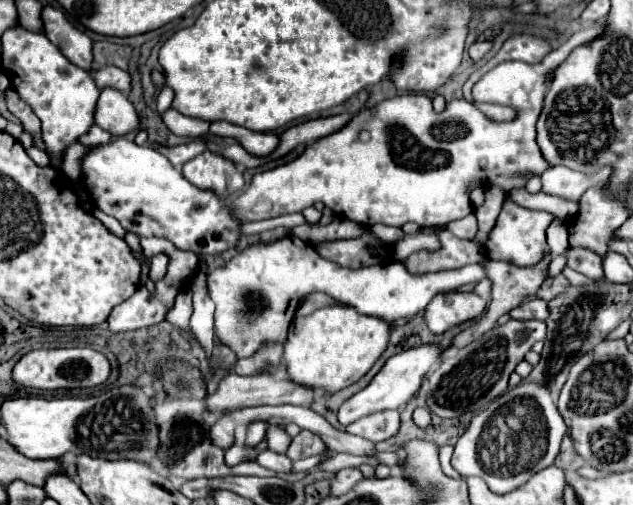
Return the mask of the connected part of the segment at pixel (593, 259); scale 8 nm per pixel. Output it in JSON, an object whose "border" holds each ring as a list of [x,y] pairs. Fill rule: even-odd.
{"border":[[[568,249],[566,257],[568,257],[570,269],[574,269],[586,277],[592,277],[592,279],[604,279],[600,255],[590,253],[588,249]]]}

